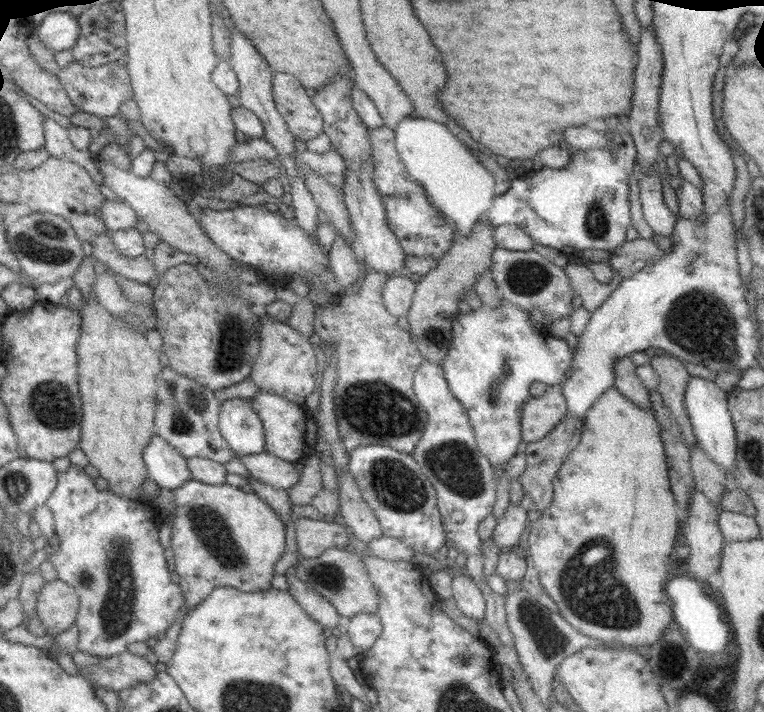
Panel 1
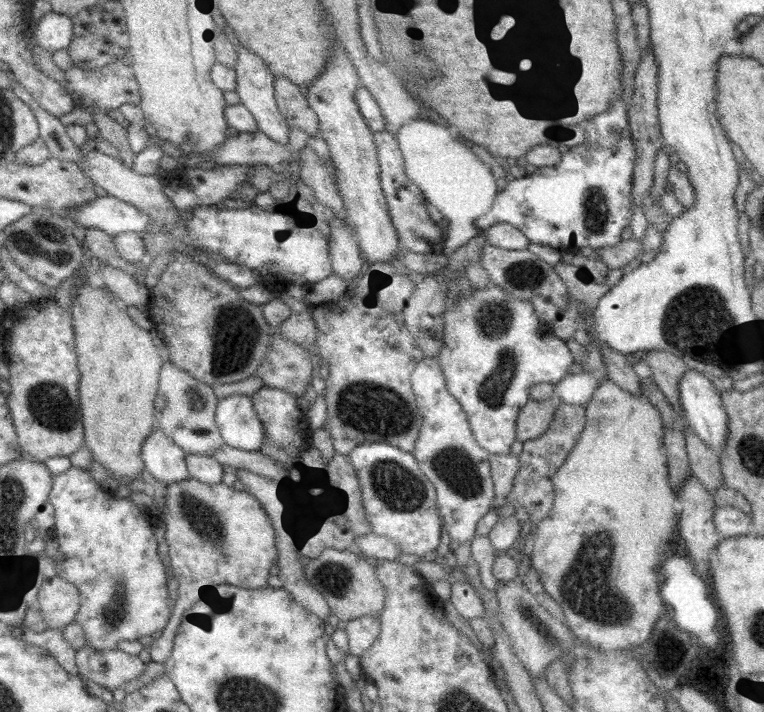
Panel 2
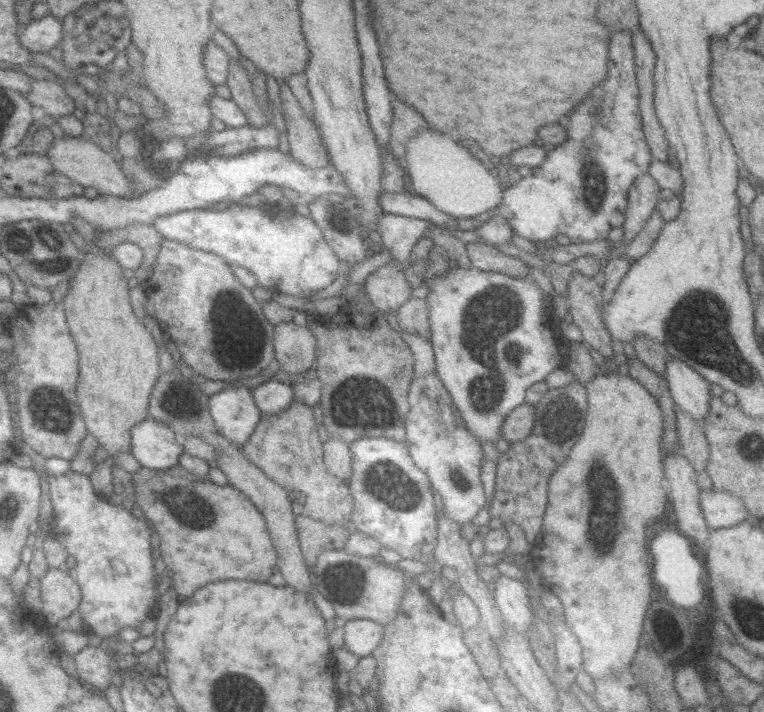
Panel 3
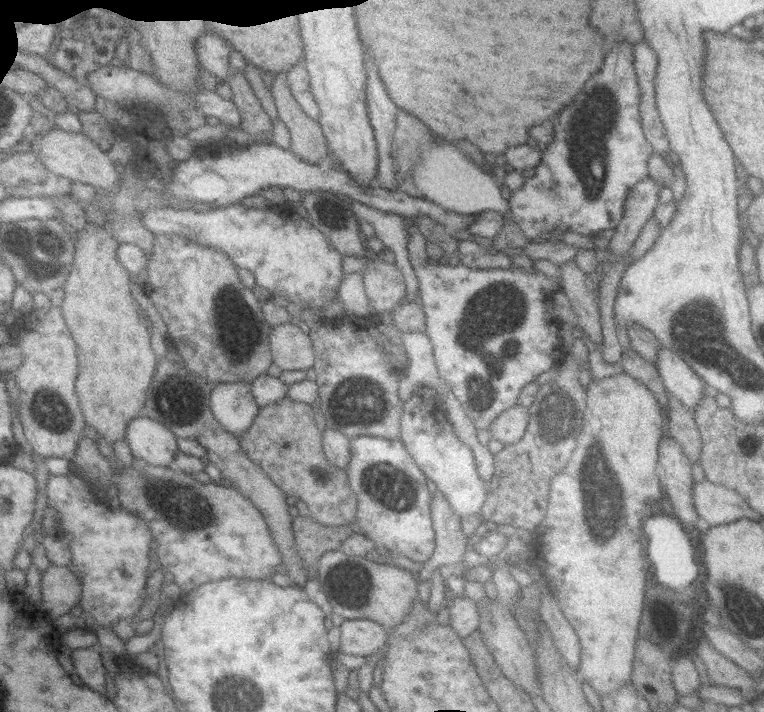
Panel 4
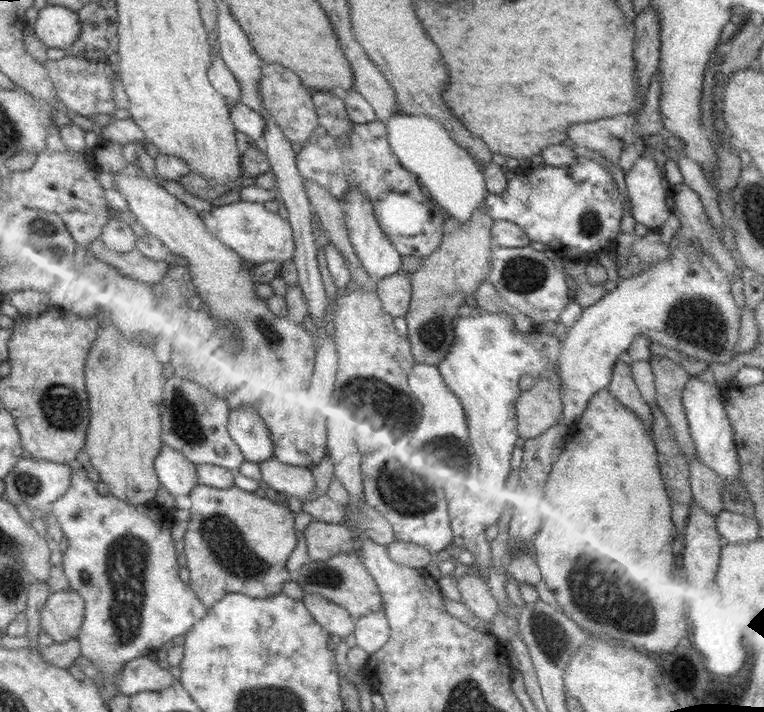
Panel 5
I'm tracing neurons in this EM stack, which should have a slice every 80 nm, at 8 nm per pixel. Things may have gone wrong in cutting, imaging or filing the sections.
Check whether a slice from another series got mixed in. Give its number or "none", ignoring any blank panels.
none

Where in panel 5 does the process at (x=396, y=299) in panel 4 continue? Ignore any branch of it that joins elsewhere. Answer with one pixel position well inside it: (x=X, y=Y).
(x=394, y=291)

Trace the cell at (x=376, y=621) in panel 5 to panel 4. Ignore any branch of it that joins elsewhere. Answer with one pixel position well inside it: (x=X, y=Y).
(x=359, y=638)

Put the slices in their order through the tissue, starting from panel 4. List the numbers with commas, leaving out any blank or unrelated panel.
4, 3, 2, 1, 5

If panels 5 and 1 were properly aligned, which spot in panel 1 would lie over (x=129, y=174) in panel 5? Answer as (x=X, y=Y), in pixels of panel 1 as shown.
(x=136, y=178)

